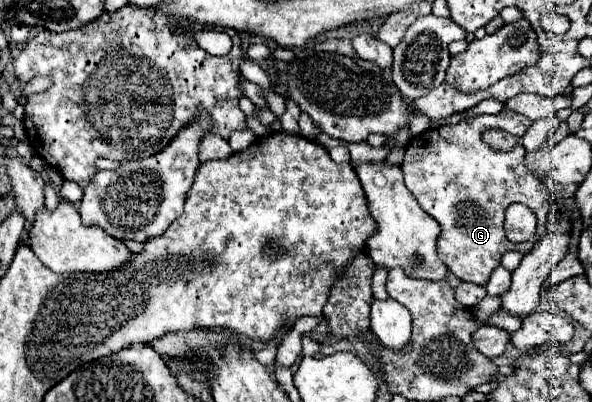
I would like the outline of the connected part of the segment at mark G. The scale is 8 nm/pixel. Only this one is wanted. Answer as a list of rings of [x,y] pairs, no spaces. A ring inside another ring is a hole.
[[[503,107],[497,115],[475,115],[459,123],[427,129],[413,137],[405,149],[401,163],[405,185],[419,205],[441,225],[437,239],[439,259],[461,281],[487,285],[503,253],[527,253],[533,249],[529,243],[515,245],[505,237],[503,215],[507,205],[525,203],[537,217],[537,241],[545,235],[549,191],[547,185],[525,167],[523,145],[517,143],[511,151],[495,151],[483,141],[487,129],[503,129],[515,137],[523,137],[529,127],[531,119]]]

